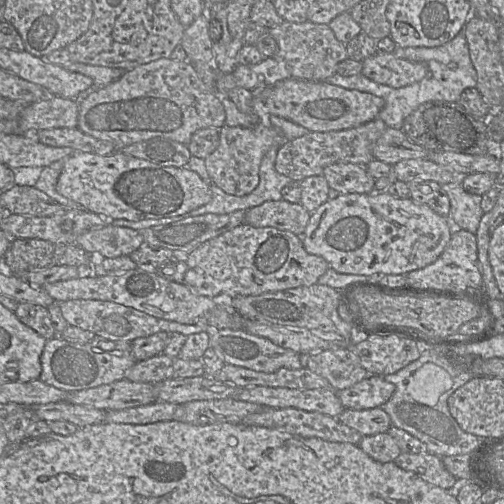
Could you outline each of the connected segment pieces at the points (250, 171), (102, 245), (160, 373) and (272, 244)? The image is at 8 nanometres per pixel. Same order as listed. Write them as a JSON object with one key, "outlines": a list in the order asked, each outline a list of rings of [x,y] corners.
{"outlines":[[[[266,117],[252,128],[224,125],[220,128],[218,147],[204,159],[208,176],[223,192],[234,196],[245,196],[259,184],[259,168],[264,155],[272,146],[281,147],[286,141],[288,140],[268,122]]],[[[111,222],[101,228],[82,233],[75,241],[75,244],[86,252],[99,252],[105,258],[130,255],[143,243],[140,230],[115,226]]],[[[160,353],[146,360],[137,361],[125,374],[125,379],[133,382],[158,384],[171,378],[174,359]]],[[[241,224],[195,247],[187,256],[184,283],[199,295],[213,300],[259,295],[317,284],[329,263],[308,253],[302,237],[273,227],[256,228]]]]}

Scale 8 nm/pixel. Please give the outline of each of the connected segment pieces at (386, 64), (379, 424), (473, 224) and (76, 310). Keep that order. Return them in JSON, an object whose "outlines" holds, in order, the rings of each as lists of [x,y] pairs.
{"outlines":[[[[376,53],[362,61],[361,74],[376,83],[401,88],[427,77],[429,69],[424,62],[397,58],[393,53]]],[[[381,407],[364,410],[344,409],[336,418],[363,436],[387,432],[392,426],[389,415]]],[[[462,181],[441,185],[450,200],[450,221],[454,229],[477,233],[484,212],[481,195],[469,193],[462,187]]],[[[74,299],[59,302],[64,319],[69,325],[93,332],[108,340],[132,342],[159,332],[158,318],[119,303],[93,299]]]]}

